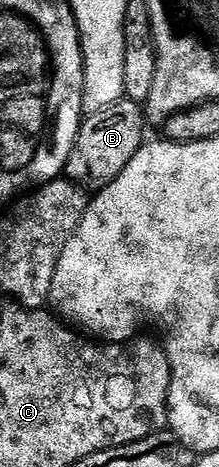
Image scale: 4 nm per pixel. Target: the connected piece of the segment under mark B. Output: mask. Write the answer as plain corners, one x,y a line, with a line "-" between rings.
127,98
110,105
108,109
93,111
83,119
78,130
77,140
65,168
67,177
83,189
92,192
102,190
118,178
145,143
144,124
146,125
146,117
143,107

